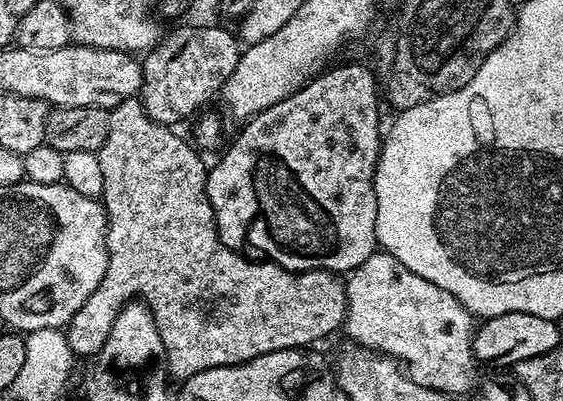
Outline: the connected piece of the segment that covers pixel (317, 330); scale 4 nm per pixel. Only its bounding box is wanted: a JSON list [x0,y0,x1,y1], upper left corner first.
[66,98,348,381]

